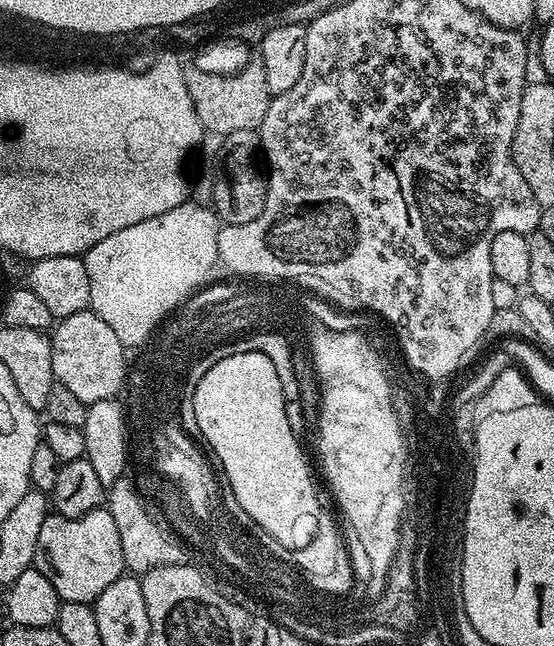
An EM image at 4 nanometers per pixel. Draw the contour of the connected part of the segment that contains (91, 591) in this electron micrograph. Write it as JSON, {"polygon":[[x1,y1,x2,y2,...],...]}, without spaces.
{"polygon":[[107,507,95,508,90,514,78,518,48,515,46,522,42,522,42,531,38,533,34,567,50,578,50,586,58,590,61,601,95,602,110,582,126,572,118,526,114,518,110,518]]}

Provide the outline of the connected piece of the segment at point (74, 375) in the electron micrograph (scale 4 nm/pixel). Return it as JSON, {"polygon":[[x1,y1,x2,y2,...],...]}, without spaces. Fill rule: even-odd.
{"polygon":[[91,310,70,314,51,329,52,361,56,382,80,398,86,405,119,397,126,384,125,351,118,334,105,327,102,318]]}

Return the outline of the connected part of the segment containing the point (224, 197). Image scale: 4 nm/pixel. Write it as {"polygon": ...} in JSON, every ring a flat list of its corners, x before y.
{"polygon":[[257,129,234,130,224,138,224,145,221,146,218,157,220,169,212,180,210,201,217,217,224,224,249,224,254,222,254,218,258,218,258,214,264,212,268,185,262,171,261,152,260,134]]}

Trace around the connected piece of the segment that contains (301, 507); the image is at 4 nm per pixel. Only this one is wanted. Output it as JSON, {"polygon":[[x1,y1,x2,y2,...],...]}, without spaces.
{"polygon":[[261,352,222,358,222,362,210,366,205,377,198,382,194,394,194,413,211,455,232,476,234,496,250,518,258,522,262,530,273,532,289,552,299,554,309,548,313,561,320,562,323,556,328,556,329,561,336,562,342,540,339,535,332,536,336,532,336,524,316,493,308,460,300,449,301,437,296,436,294,430,290,430,290,422,286,422,284,391,278,370,274,370,274,362,270,362,270,358]]}

